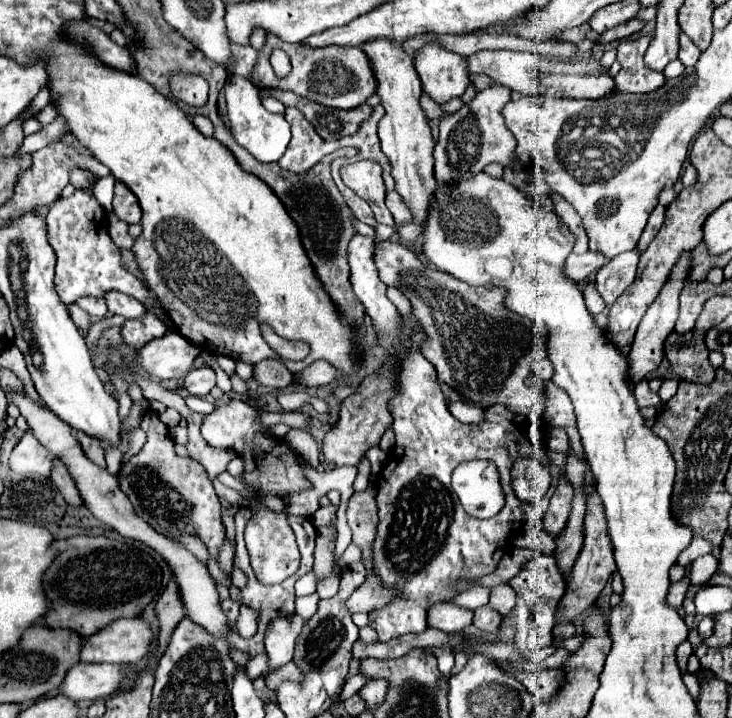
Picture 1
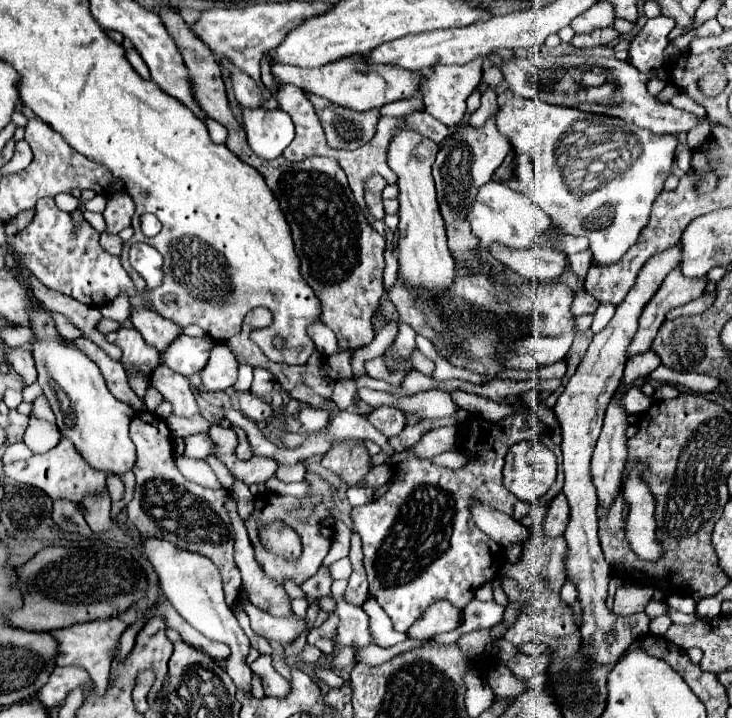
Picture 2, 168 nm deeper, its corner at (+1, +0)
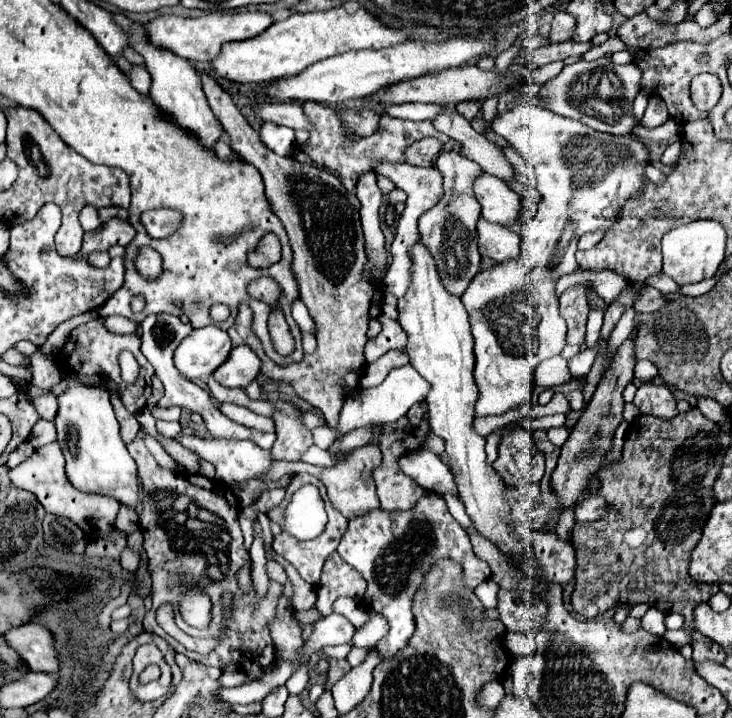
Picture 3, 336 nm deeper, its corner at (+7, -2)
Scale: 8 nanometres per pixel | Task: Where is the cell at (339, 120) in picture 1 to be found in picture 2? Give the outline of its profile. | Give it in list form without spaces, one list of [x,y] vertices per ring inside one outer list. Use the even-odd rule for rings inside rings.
[[[307,94],[307,100],[313,104],[331,148],[355,150],[373,138],[377,120],[381,116],[377,108],[369,112],[355,112],[313,94]]]

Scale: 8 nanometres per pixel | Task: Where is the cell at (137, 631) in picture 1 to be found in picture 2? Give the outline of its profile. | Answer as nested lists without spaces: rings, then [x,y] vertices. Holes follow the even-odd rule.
[[[109,618],[109,620],[93,620],[89,624],[79,624],[79,626],[51,632],[59,642],[57,666],[81,666],[89,672],[89,676],[95,682],[95,688],[89,694],[85,694],[85,700],[93,694],[101,696],[105,692],[103,686],[107,686],[107,682],[109,682],[113,652],[115,652],[115,646],[119,644],[119,636],[125,632],[125,628],[127,628],[127,624],[121,622],[119,618]]]

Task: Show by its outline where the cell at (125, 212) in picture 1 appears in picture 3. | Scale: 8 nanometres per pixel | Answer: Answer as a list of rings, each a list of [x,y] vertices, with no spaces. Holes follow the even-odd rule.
[[[109,220],[105,222],[99,230],[95,232],[85,232],[85,238],[83,238],[83,246],[77,254],[77,258],[83,258],[83,256],[89,256],[91,252],[107,252],[111,246],[119,244],[119,246],[127,246],[133,238],[135,238],[135,228],[129,224],[129,222],[123,222],[123,220]]]

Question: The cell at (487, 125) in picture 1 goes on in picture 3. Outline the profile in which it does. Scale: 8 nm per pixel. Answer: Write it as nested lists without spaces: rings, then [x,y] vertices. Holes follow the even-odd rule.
[[[455,150],[439,154],[435,166],[441,170],[445,178],[445,196],[435,208],[427,210],[419,218],[421,244],[433,256],[439,270],[439,278],[443,286],[447,286],[447,292],[453,296],[463,296],[463,292],[479,272],[479,262],[481,262],[481,254],[477,250],[477,240],[475,240],[477,236],[475,220],[479,218],[481,208],[479,202],[475,200],[475,194],[471,192],[473,178],[481,174],[481,168],[475,162],[467,160],[465,156],[459,156],[459,152]]]

